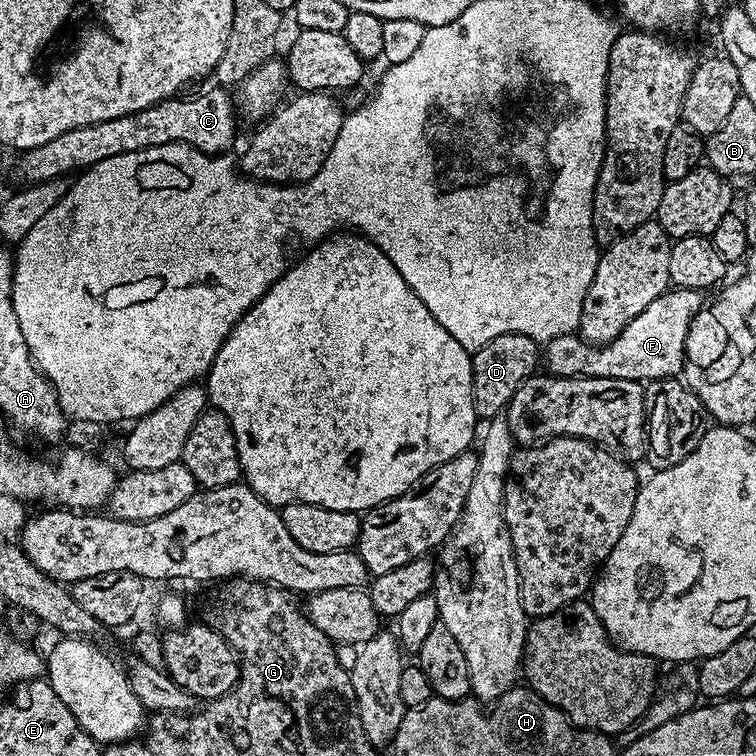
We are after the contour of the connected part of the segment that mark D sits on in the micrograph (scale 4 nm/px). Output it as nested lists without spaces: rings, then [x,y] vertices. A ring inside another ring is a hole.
[[[498,334],[498,338],[490,338],[471,353],[471,357],[474,410],[481,421],[487,422],[507,407],[512,395],[537,371],[538,344],[526,334]]]

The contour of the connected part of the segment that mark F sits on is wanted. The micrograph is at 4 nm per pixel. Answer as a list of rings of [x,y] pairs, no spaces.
[[[676,288],[662,293],[634,322],[608,344],[590,344],[579,334],[558,336],[542,348],[542,364],[554,376],[593,376],[651,382],[671,380],[684,371],[684,347],[690,322],[705,307],[705,293],[694,288]]]

